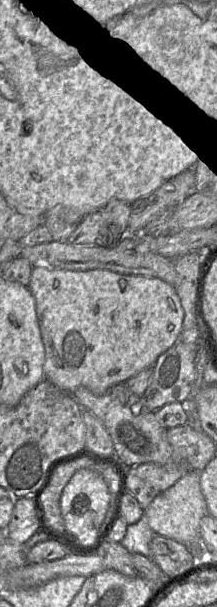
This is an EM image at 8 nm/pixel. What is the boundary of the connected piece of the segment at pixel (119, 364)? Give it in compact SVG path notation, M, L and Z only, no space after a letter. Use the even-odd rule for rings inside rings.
M33 265L28 288L36 300L45 347L45 378L71 394L79 387L86 387L97 395L105 394L113 386L152 368L158 357L180 339L184 310L174 286L160 278L105 269L80 271Z

